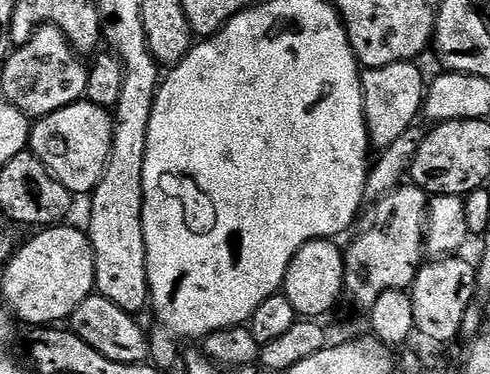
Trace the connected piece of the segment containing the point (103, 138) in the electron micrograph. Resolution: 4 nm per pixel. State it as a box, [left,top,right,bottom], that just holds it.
[28,99,114,195]

